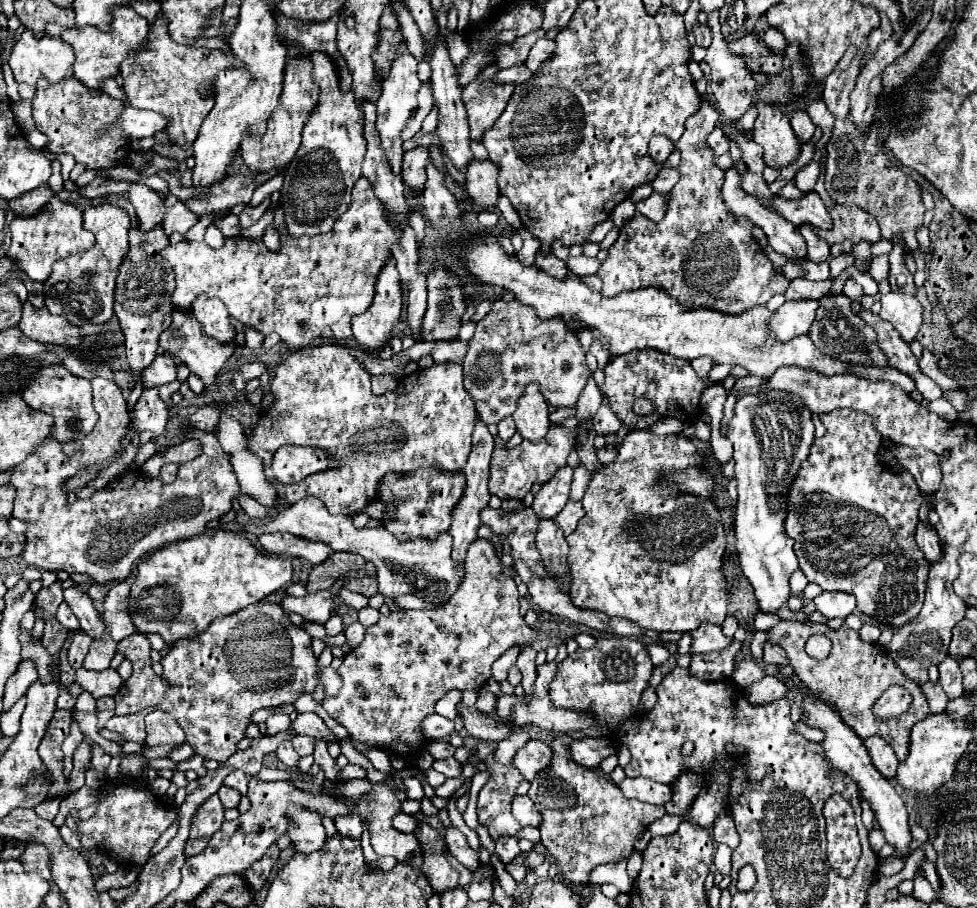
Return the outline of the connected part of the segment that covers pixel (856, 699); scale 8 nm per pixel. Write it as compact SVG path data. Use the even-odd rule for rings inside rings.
M781 620L777 626L767 630L767 640L771 644L777 644L785 650L789 666L793 668L793 672L797 674L797 678L817 696L821 696L823 700L829 700L831 704L835 704L835 708L839 710L841 718L845 720L845 724L849 724L859 738L869 738L869 736L883 736L895 750L899 760L905 760L907 756L907 748L909 748L909 730L915 722L923 720L925 716L931 714L925 696L921 692L921 688L911 682L909 678L905 678L899 668L895 666L895 662L887 656L887 652L879 646L879 644L867 644L859 638L857 630L849 630L845 626L841 626L839 630L829 630L825 624L813 624L813 622L799 622L799 620ZM813 634L825 634L829 636L833 648L829 652L827 658L823 660L815 660L805 652L805 642L809 636ZM893 684L901 684L907 686L911 696L913 696L913 704L911 708L901 714L901 718L891 718L891 720L879 720L871 714L871 706L873 702L883 694L885 688L893 686Z

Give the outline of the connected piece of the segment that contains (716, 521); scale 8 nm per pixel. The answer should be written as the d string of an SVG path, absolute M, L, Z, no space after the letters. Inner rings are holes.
M637 430L629 432L615 452L611 464L603 464L591 472L587 492L581 500L585 516L575 532L566 537L571 602L581 608L601 610L607 616L633 620L637 626L655 632L693 632L703 622L721 624L727 616L727 586L721 572L725 532L717 506L689 494L661 496L653 490L661 472L701 466L703 456L699 448L683 436L655 436L647 430Z

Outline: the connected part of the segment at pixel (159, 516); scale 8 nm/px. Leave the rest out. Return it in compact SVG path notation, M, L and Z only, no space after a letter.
M97 376L91 380L91 386L93 406L99 414L93 432L83 440L67 444L47 438L37 452L27 456L27 460L11 474L9 484L13 484L17 492L13 516L27 522L27 542L21 554L27 564L53 572L65 570L69 574L89 574L95 582L121 582L129 576L131 566L149 550L201 534L209 520L231 510L235 496L251 518L269 516L269 506L241 492L229 454L221 448L215 432L203 432L197 428L187 428L185 436L197 438L203 446L203 454L181 464L173 484L163 486L159 480L147 482L143 474L127 470L89 500L69 504L65 492L61 492L61 484L87 464L105 464L119 446L119 430L127 428L129 422L127 402L115 382Z

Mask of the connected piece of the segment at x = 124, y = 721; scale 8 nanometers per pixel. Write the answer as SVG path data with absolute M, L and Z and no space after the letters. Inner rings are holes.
M146 710L129 715L113 716L105 724L105 728L123 734L125 740L133 740L133 742L143 744L143 740L145 740L145 716Z

